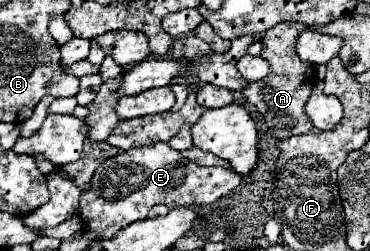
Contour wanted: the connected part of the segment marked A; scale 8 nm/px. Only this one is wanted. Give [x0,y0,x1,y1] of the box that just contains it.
[243,21,315,139]

